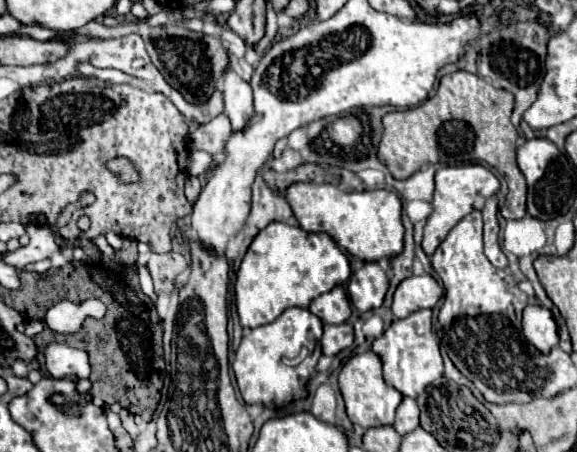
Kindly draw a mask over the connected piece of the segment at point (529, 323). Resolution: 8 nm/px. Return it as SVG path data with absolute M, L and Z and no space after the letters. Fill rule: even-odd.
M529 303L523 311L523 335L541 353L549 353L549 349L559 343L557 325L551 311L533 303Z

